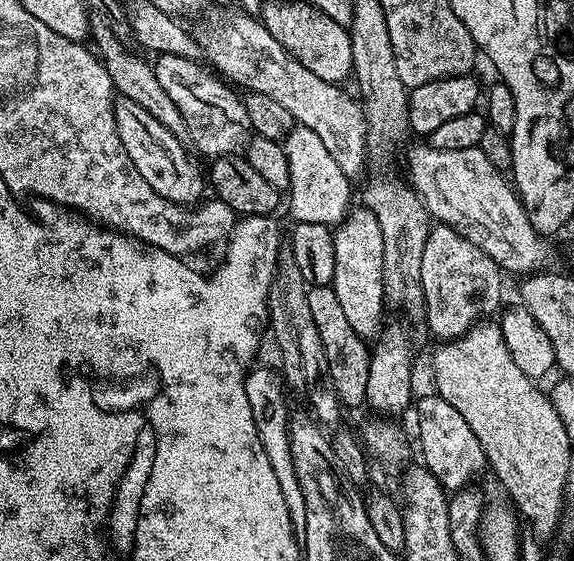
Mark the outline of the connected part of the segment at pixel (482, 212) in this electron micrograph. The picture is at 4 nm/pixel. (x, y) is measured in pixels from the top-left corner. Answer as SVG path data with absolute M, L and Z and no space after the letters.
M478 146L460 151L415 147L407 155L407 171L411 188L421 197L432 220L473 241L504 272L516 271L519 277L527 277L546 268L543 266L551 259L550 245L533 229L508 176L491 165Z

